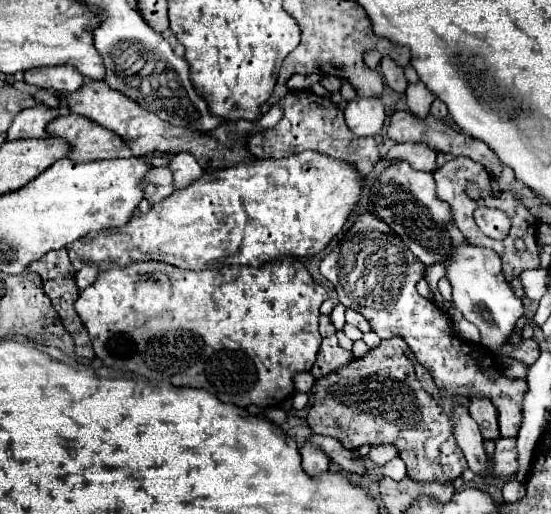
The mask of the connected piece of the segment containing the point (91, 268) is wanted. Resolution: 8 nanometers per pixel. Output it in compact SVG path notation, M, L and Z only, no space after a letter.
M84 263L82 269L76 273L76 285L80 287L80 291L88 285L92 285L92 281L96 279L98 275L98 267L94 263Z

